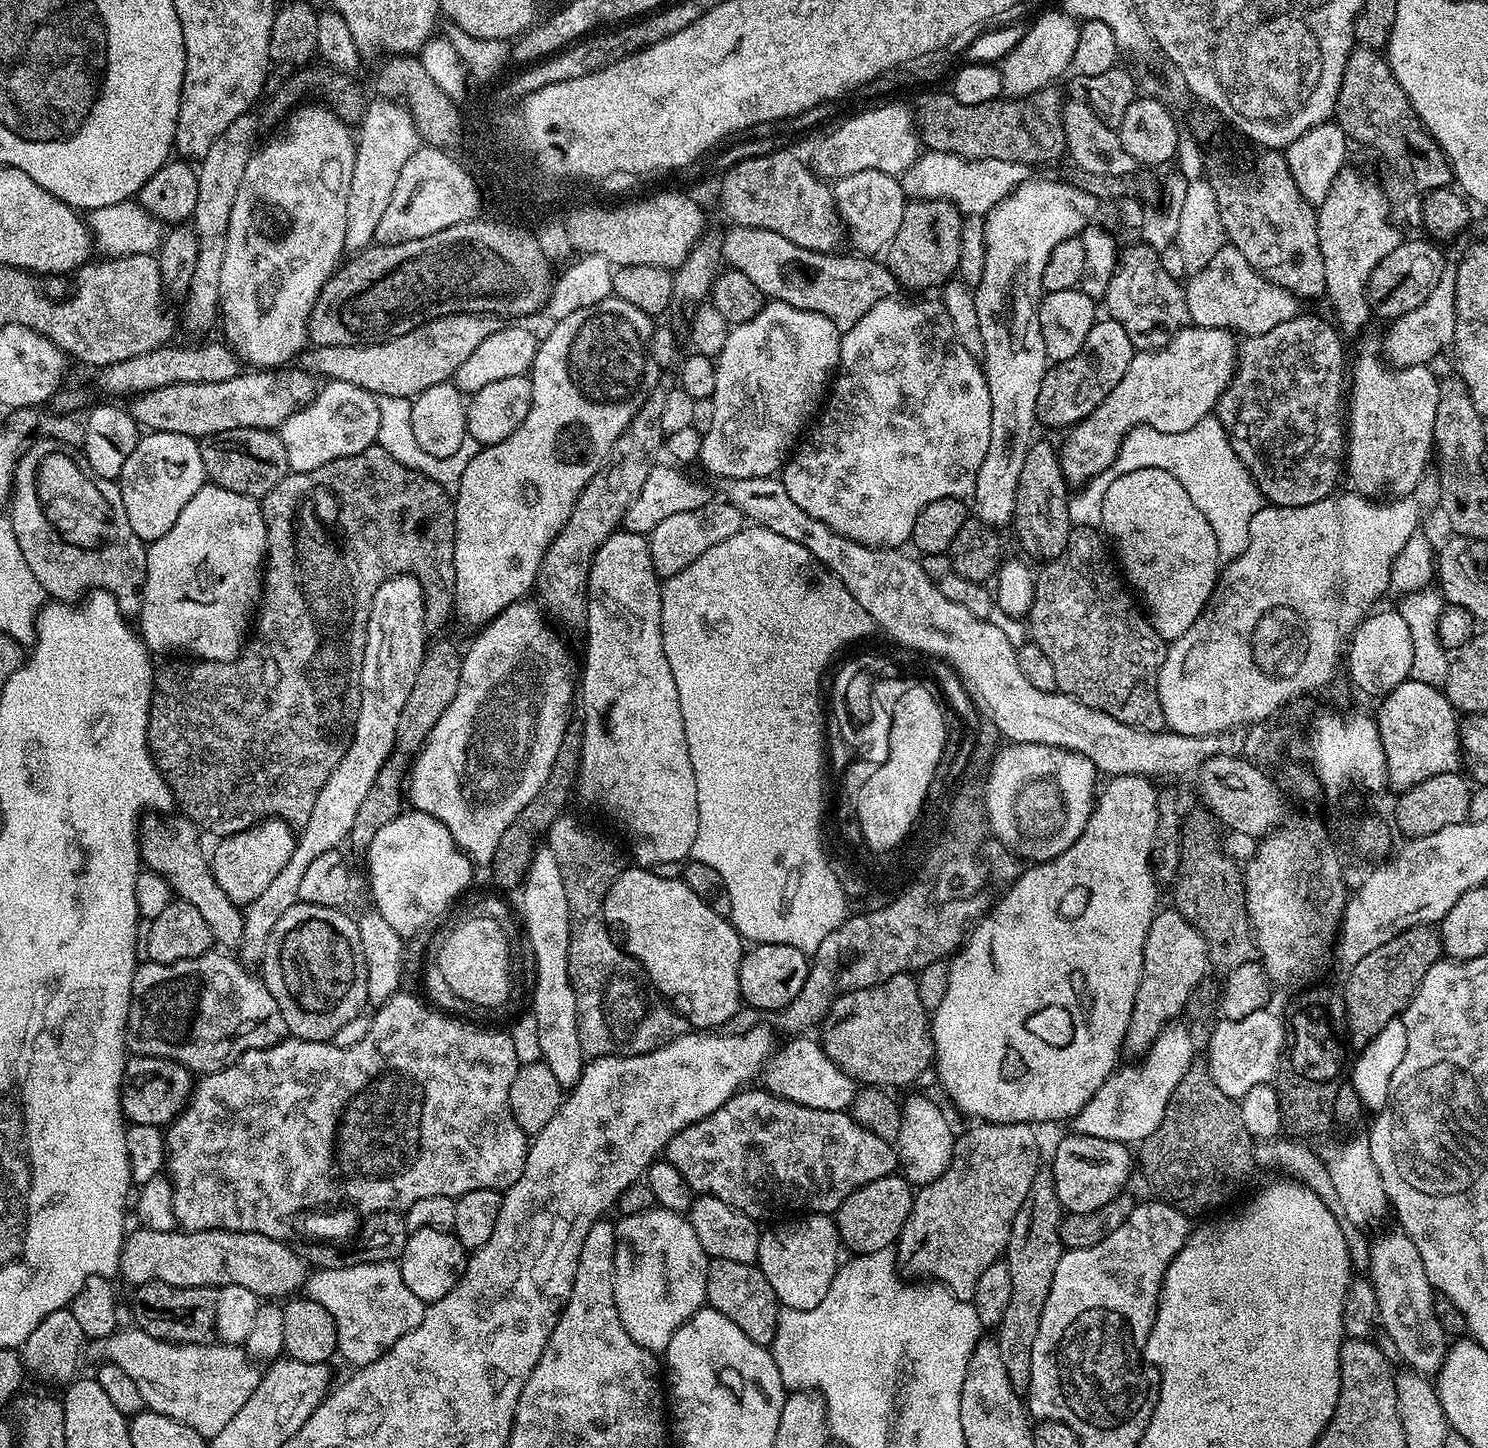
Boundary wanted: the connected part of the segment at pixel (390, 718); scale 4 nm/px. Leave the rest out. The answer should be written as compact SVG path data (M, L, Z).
M405 574L390 578L382 586L378 586L378 594L374 594L374 602L368 612L366 646L363 648L362 674L360 675L359 712L355 720L355 729L352 731L351 744L347 747L341 762L338 762L338 766L331 771L326 785L319 791L310 818L307 819L297 837L290 862L286 862L286 866L282 866L282 870L274 876L270 886L266 886L266 890L262 890L262 894L258 894L258 898L254 898L254 902L250 902L243 909L244 926L242 942L238 949L238 959L241 964L252 966L251 964L259 965L263 961L266 946L270 942L270 934L274 934L274 926L278 926L278 918L282 918L282 914L286 914L286 910L290 910L290 906L294 906L300 900L298 886L302 886L302 877L305 876L310 862L314 862L314 859L322 853L337 851L341 847L340 842L351 835L355 815L358 814L367 791L373 785L373 779L378 776L378 770L395 751L399 715L402 714L402 707L414 688L418 670L421 669L424 661L424 653L428 649L426 638L428 638L428 631L425 622L424 588L418 582L418 578Z

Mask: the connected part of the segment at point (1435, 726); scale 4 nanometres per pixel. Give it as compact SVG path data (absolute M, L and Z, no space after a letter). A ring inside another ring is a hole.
M1409 678L1402 681L1388 695L1385 695L1379 704L1380 709L1374 712L1374 719L1382 742L1382 750L1386 756L1388 784L1391 787L1396 787L1396 790L1413 788L1418 786L1418 782L1426 782L1426 778L1434 778L1434 774L1461 771L1462 757L1460 754L1458 713L1450 706L1450 702L1440 688Z

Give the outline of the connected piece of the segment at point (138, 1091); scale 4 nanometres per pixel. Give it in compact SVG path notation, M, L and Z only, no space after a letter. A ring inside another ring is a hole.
M129 1055L124 1061L124 1077L120 1087L120 1109L124 1111L125 1121L129 1125L141 1124L160 1128L167 1126L180 1115L180 1111L188 1104L194 1087L194 1074L186 1066L173 1060L158 1058L157 1056Z

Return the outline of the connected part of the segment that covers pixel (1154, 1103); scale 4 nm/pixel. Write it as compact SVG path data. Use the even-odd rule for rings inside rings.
M1180 1022L1169 1023L1158 1039L1148 1045L1142 1059L1144 1065L1141 1068L1117 1067L1106 1082L1096 1086L1094 1098L1090 1098L1074 1118L1075 1131L1079 1135L1110 1138L1120 1144L1128 1144L1145 1140L1158 1130L1158 1122L1162 1122L1166 1114L1170 1094L1174 1094L1178 1082L1182 1082L1189 1068L1193 1067L1192 1036Z

